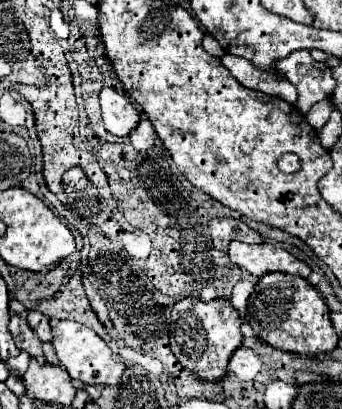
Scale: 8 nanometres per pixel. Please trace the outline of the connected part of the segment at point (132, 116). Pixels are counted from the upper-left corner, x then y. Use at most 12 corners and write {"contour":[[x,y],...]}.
{"contour":[[104,86],[102,122],[110,134],[128,136],[140,114],[128,96]]}

